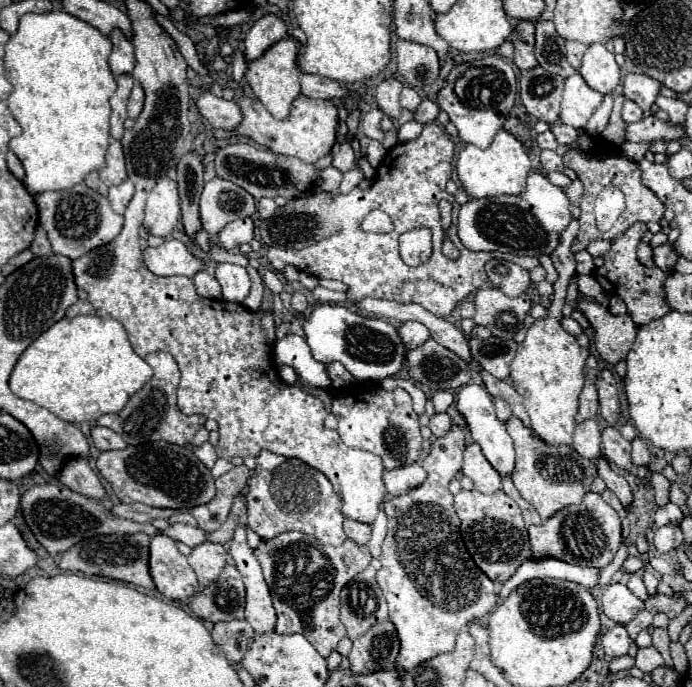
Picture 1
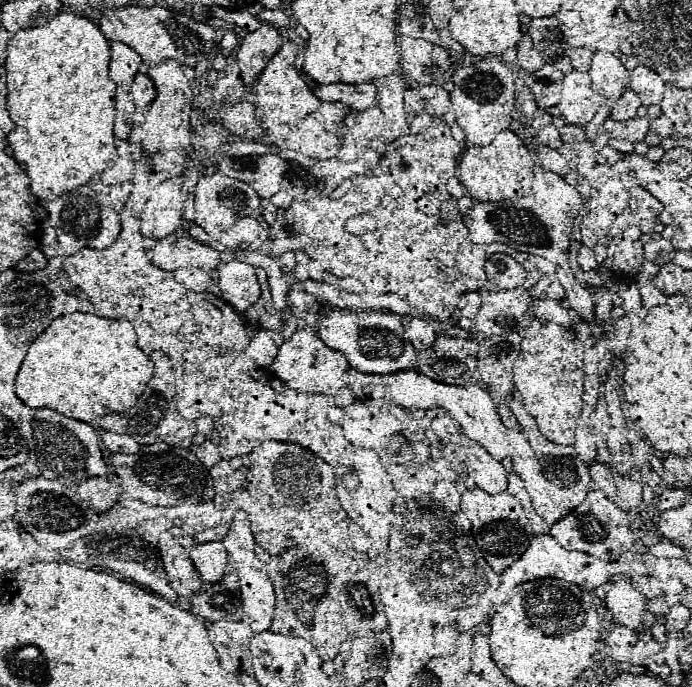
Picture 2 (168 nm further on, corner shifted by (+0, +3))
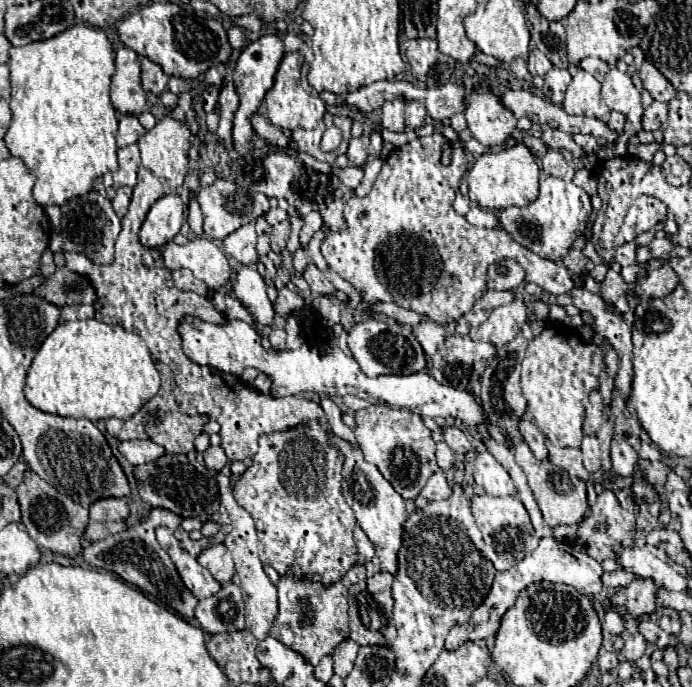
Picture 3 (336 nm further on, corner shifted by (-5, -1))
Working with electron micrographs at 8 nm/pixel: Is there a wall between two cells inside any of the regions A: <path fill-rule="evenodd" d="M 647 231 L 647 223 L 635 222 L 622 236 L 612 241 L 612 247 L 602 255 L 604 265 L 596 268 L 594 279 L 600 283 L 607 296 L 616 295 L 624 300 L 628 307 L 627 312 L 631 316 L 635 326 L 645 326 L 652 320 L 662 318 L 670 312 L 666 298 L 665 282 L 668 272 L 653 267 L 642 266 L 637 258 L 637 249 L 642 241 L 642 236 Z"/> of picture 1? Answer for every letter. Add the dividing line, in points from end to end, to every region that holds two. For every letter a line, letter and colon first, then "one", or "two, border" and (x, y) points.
A: one

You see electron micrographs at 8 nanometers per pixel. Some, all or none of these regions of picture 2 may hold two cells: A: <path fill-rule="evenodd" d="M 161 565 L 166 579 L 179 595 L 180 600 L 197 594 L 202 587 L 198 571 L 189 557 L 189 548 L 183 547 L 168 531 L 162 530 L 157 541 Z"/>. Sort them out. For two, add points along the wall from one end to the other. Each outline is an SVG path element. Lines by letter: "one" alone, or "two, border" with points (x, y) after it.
A: one

